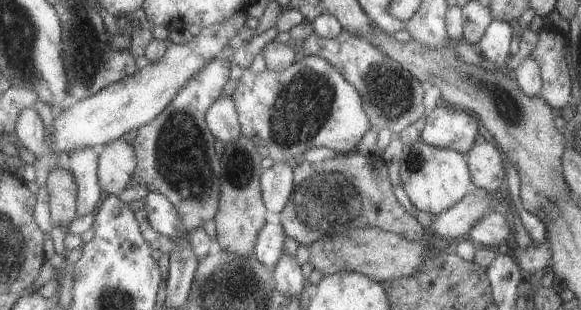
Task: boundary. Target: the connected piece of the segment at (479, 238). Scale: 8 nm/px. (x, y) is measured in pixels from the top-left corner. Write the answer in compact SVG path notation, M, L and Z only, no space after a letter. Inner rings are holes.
M486 213L474 227L468 231L466 239L476 247L490 247L490 249L504 249L508 239L512 237L512 227L508 219L500 213Z

